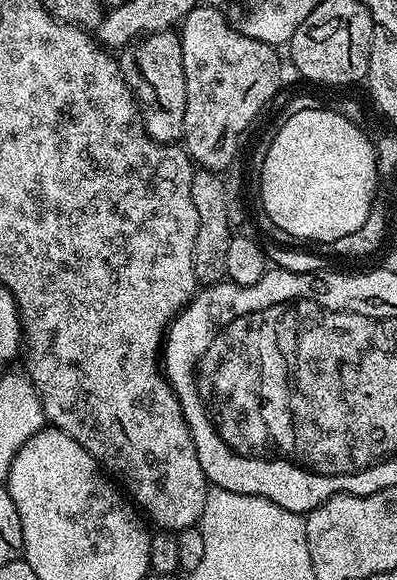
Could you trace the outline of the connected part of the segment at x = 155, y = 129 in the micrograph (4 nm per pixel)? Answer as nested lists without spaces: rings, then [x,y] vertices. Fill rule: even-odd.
[[[162,29],[159,33],[146,34],[130,47],[122,50],[118,58],[123,78],[141,110],[145,131],[154,141],[175,143],[183,136],[185,127],[185,67],[181,55],[181,38],[178,32]]]

